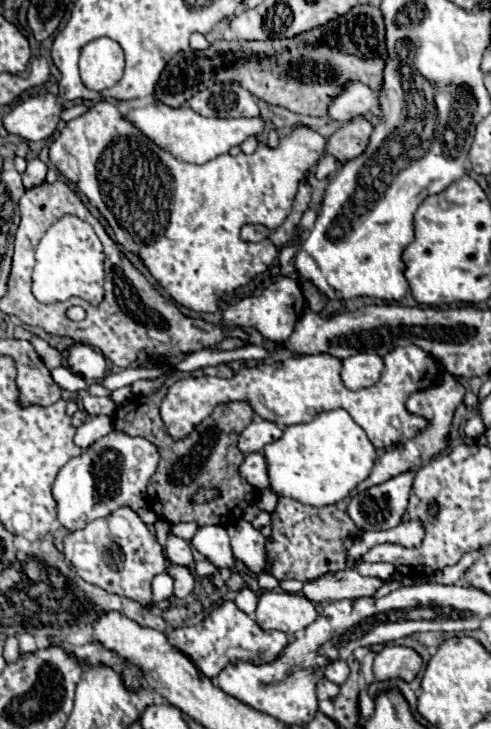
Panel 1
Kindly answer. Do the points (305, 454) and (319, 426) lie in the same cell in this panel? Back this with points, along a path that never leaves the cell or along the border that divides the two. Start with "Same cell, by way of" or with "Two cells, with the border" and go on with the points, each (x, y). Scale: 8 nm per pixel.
Same cell, by way of (311, 440)

